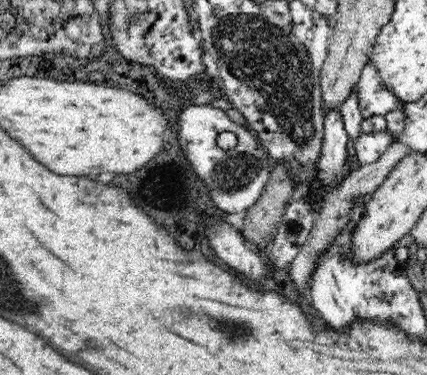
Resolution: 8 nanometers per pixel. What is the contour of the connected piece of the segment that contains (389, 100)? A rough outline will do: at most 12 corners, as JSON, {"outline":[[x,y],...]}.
{"outline":[[370,61],[356,95],[364,119],[404,105]]}

